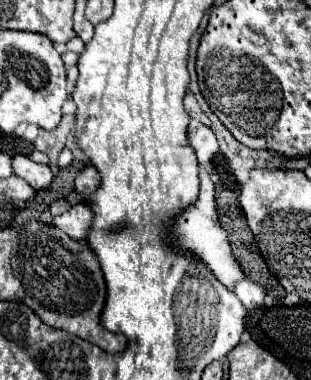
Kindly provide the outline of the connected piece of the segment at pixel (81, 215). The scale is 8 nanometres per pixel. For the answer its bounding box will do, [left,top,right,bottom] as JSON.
[53,201,93,241]

